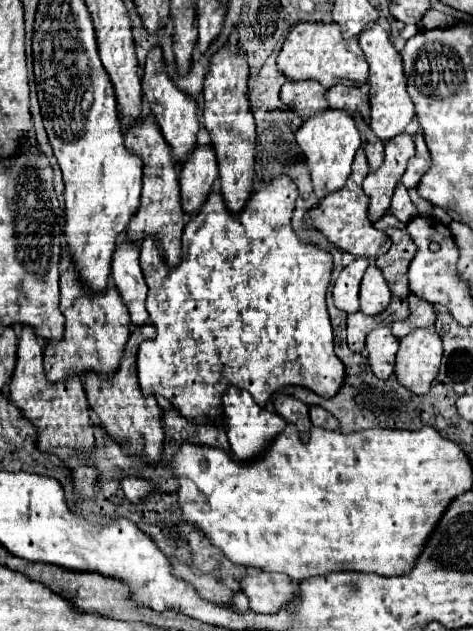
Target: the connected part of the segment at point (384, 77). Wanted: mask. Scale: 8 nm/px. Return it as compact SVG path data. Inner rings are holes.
M377 23L369 25L361 35L359 35L359 45L365 53L365 61L369 63L369 103L371 103L371 129L381 141L389 141L395 135L403 133L405 127L413 119L413 103L407 93L407 83L403 75L403 63L399 59L399 51L391 45L389 33L379 27Z

